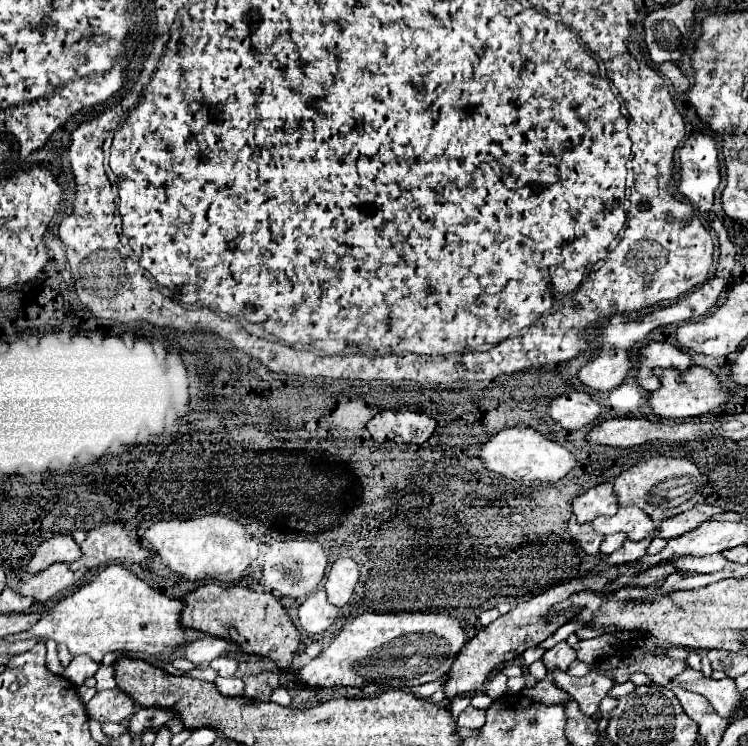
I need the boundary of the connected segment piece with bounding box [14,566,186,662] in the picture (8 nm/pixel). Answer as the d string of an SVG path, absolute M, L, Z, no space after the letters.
M106 566L92 582L80 586L74 594L52 606L30 630L14 638L42 638L66 644L72 656L86 654L94 662L102 662L104 654L162 654L172 656L176 646L184 644L184 628L180 626L180 600L170 600L150 588L124 566Z

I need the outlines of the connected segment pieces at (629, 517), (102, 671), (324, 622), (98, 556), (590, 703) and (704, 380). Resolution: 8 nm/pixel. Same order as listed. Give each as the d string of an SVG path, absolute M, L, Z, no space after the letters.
M620 506L614 516L598 516L596 520L592 520L592 528L602 536L626 532L628 540L636 542L644 538L654 540L658 536L654 520L636 506Z
M100 666L98 672L94 674L96 678L96 690L108 690L108 688L116 688L116 680L114 680L114 670L112 668L106 668L106 666Z
M324 590L310 594L298 608L298 624L308 634L324 632L338 618L338 608L332 606Z
M104 524L88 532L80 544L82 556L70 564L70 570L98 568L106 564L134 564L148 556L148 550L138 546L122 528L122 524Z
M558 672L558 688L568 692L580 706L582 714L592 716L598 712L600 700L606 696L606 692L612 688L614 682L602 674L588 674L582 678Z
M692 366L686 372L678 370L654 370L662 382L662 386L650 394L650 408L654 414L662 418L692 418L708 414L732 398L732 390L714 374L710 368Z

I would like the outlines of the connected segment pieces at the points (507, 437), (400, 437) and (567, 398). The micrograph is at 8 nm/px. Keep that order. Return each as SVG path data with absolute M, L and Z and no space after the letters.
M530 426L500 430L486 444L482 444L480 458L484 460L486 468L492 472L498 472L498 474L512 478L512 480L530 480L530 482L560 480L578 464L576 456L566 446L546 438L542 432L538 432Z
M384 410L366 424L376 442L394 440L400 444L422 444L434 434L436 426L434 418L414 410Z
M568 392L552 400L550 416L566 430L580 430L596 422L602 404L586 392Z

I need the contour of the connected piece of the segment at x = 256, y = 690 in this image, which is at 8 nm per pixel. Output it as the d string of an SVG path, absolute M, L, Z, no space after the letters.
M272 670L260 672L256 676L244 676L244 696L252 700L264 700L268 702L272 696L272 690L280 686L280 676Z

